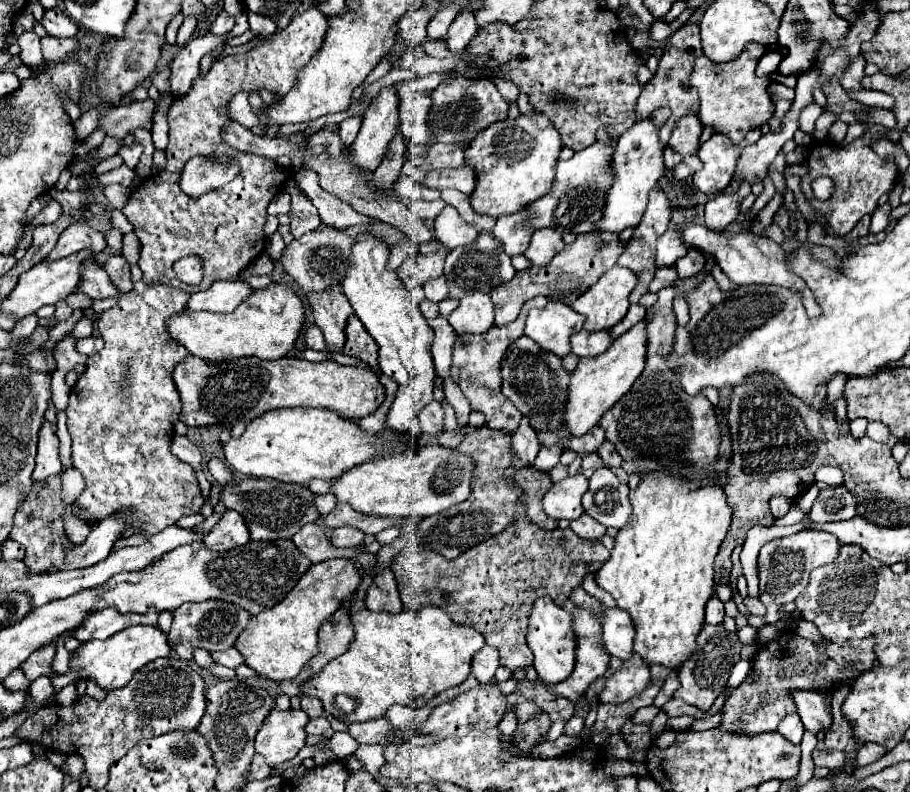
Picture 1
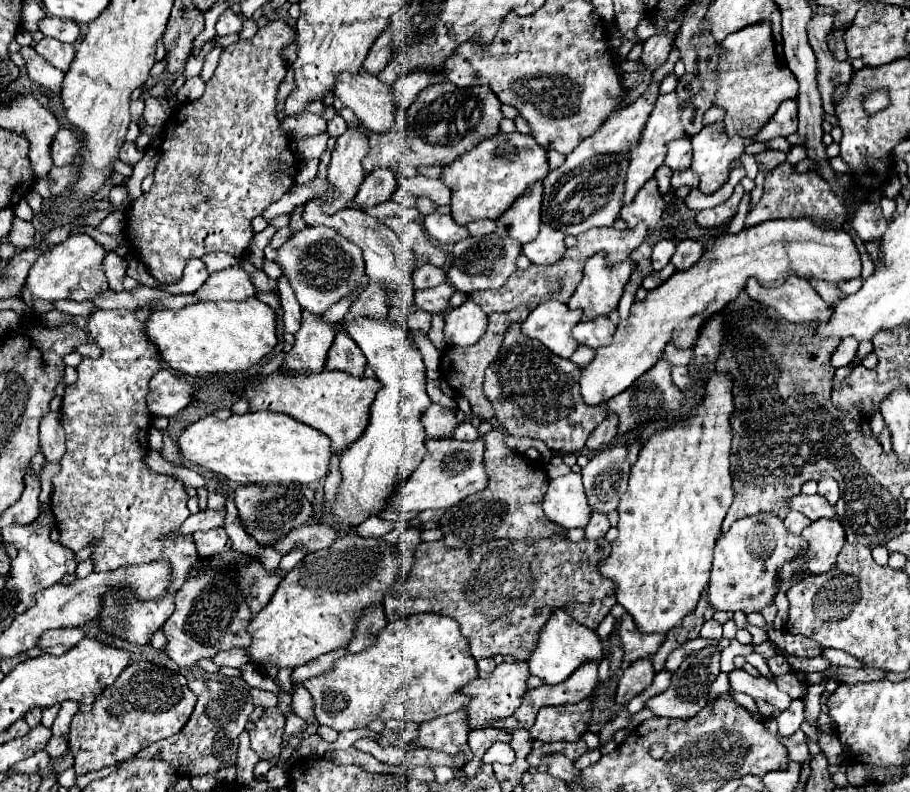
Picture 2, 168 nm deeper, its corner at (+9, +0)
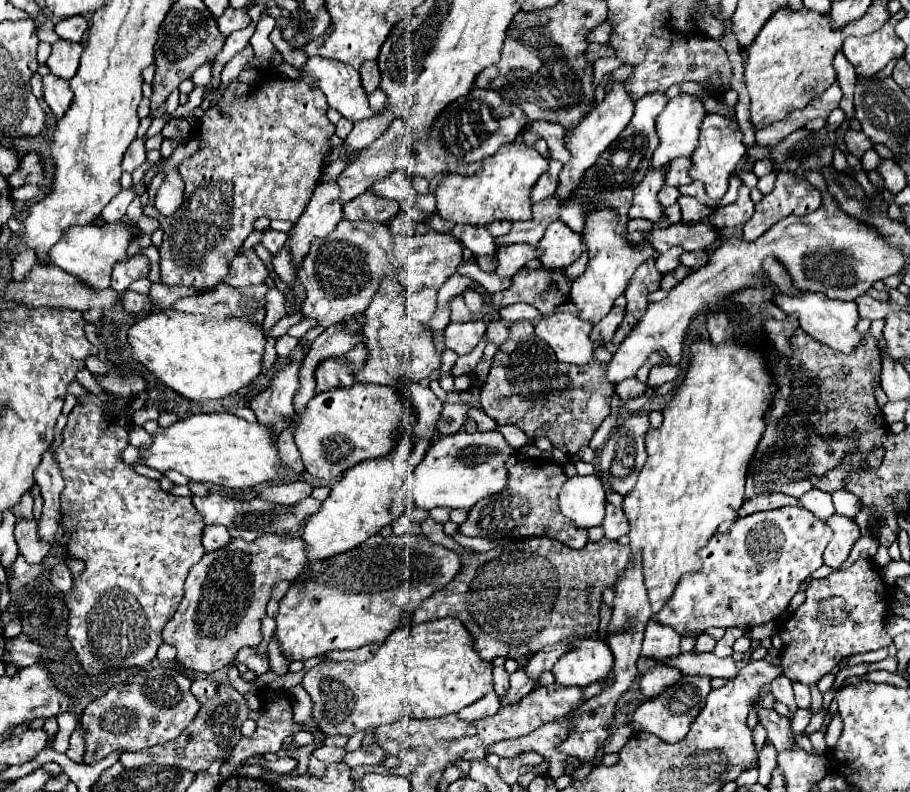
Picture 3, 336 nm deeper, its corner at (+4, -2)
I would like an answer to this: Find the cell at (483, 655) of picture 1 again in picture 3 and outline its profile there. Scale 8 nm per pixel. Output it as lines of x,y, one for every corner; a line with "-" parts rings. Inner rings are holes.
494,667
494,689
498,695
506,695
508,691
508,671
504,667

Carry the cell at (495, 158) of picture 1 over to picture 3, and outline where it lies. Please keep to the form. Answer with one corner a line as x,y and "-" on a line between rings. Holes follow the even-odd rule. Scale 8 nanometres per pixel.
524,143
502,145
498,153
482,161
482,167
474,175
470,177
464,177
460,173
444,175
434,193
438,201
438,213
446,221
462,225
488,225
500,219
506,221
530,219
532,217
530,189
546,169
548,159
544,159
534,147

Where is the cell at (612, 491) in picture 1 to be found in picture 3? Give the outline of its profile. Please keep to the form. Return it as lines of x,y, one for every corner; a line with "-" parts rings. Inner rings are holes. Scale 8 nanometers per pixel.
638,413
638,415
630,415
626,417
626,421
618,421
620,425
614,427
614,431
610,433
606,445
600,449
598,455
598,465
600,465
600,475
596,475
606,487
610,487
612,491
626,495
632,491
632,487
636,485
636,477
646,461
646,451
644,451
644,435
650,427
648,423
648,413

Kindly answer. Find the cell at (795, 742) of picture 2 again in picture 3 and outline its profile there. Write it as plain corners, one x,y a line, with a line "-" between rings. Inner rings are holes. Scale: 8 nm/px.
758,709
758,721
766,727
768,739
772,741
772,745
778,751
790,749
790,747
796,745
788,717
782,717
782,715
778,715
774,711
768,711
768,709

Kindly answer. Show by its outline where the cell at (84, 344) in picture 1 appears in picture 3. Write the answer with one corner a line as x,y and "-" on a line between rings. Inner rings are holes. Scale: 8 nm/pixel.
90,355
88,359
86,359
86,367
92,371
92,373
108,373
108,365
98,357
98,355

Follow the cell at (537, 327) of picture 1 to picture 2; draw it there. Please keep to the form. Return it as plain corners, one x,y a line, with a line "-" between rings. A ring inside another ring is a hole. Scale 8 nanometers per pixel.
547,301
537,305
523,321
523,335
539,339
555,355
569,359
579,347
571,335
571,329
581,321
581,311
569,311
567,305

